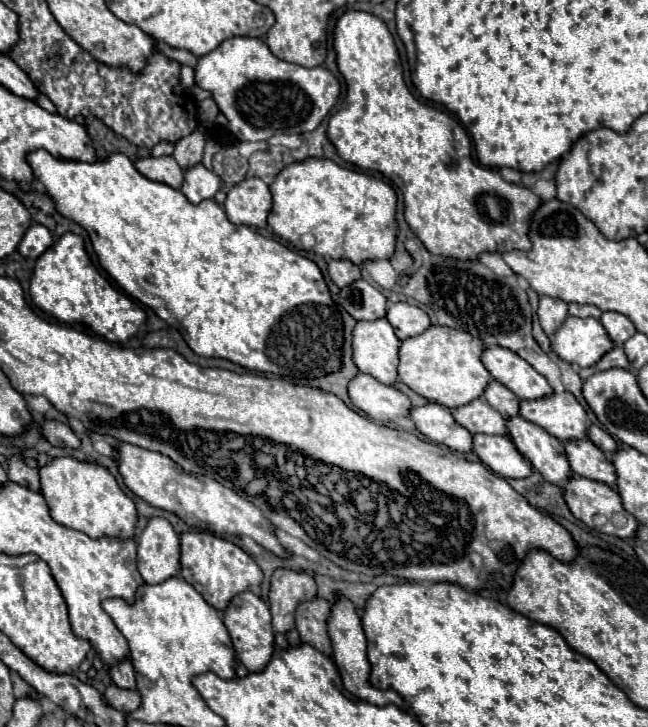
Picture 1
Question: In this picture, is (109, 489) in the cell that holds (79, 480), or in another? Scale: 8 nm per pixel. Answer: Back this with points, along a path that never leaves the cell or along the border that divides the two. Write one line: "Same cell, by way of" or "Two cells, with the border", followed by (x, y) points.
Same cell, by way of (85, 472), (110, 484)

